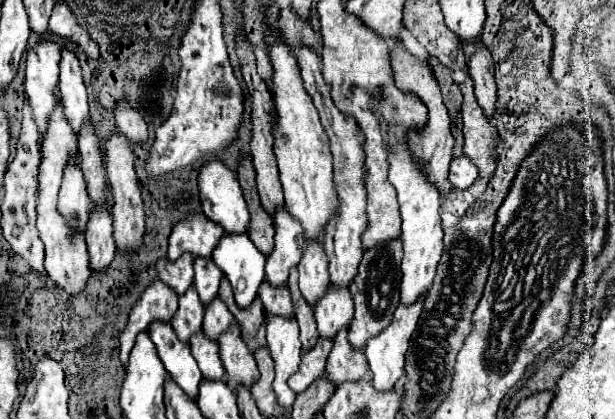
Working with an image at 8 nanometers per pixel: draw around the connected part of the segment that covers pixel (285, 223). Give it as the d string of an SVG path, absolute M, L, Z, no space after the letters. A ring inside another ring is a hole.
M282 203L274 213L274 229L276 245L266 257L266 279L274 287L278 287L288 281L290 267L300 263L304 247L304 229L292 219L292 215L288 215L286 203Z

